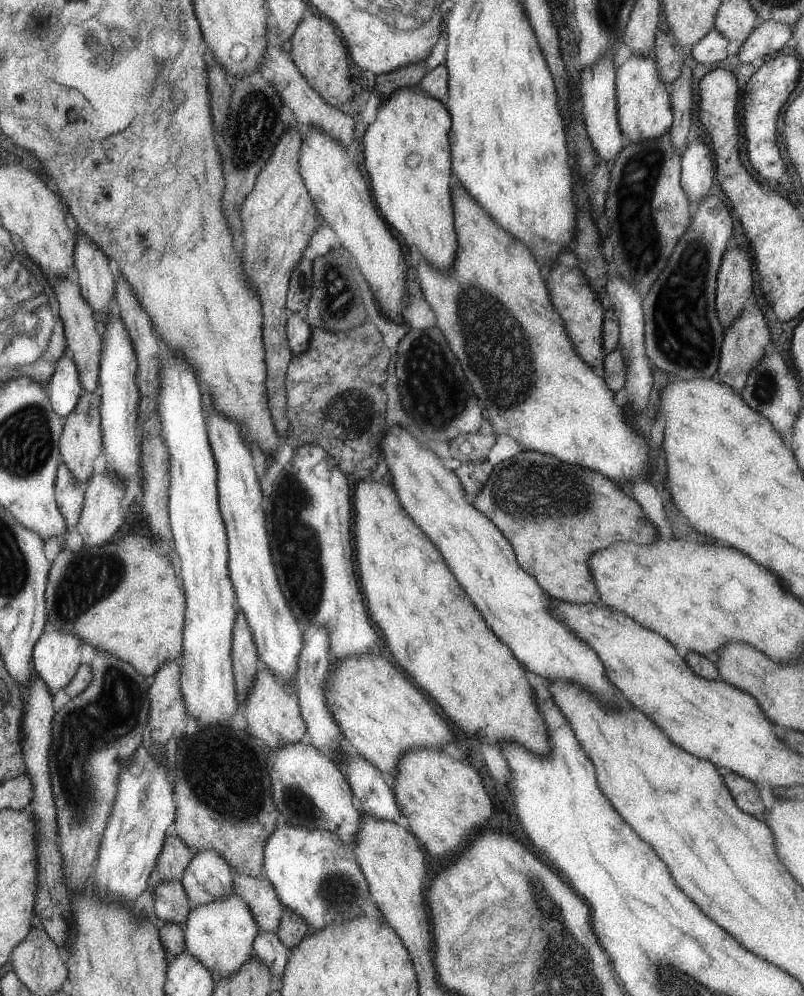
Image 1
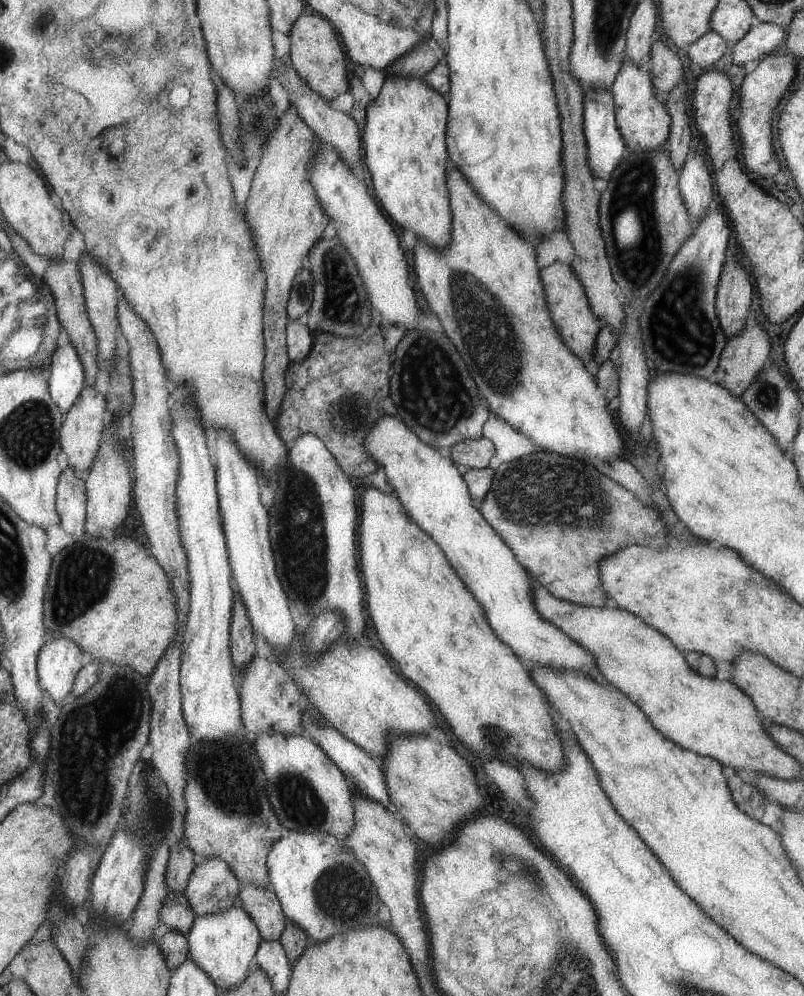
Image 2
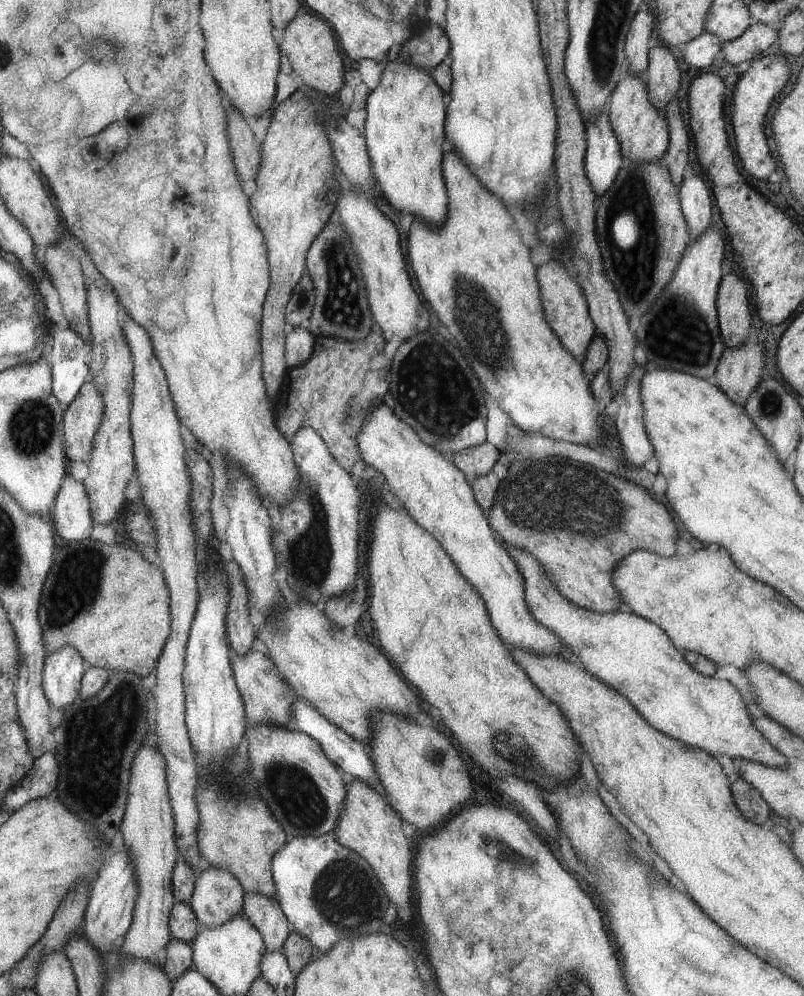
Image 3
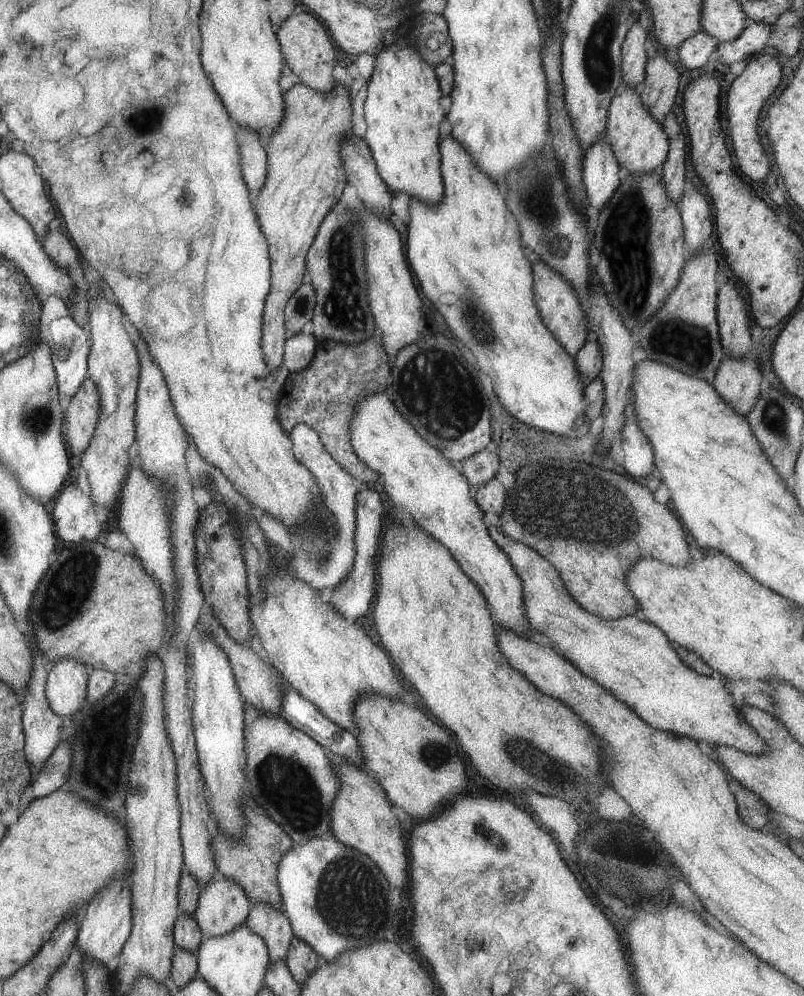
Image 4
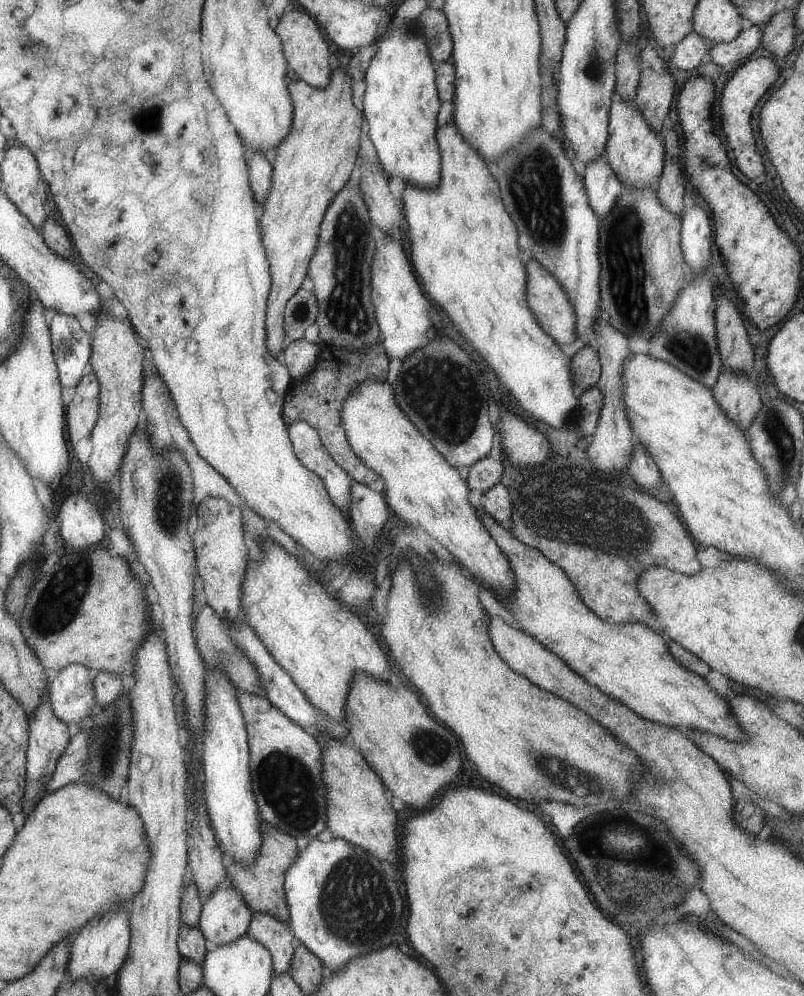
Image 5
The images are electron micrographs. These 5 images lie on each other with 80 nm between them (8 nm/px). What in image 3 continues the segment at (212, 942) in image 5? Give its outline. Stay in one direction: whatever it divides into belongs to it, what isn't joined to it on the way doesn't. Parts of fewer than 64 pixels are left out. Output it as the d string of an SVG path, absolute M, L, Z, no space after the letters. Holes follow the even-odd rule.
M210 865L197 877L189 905L203 927L217 927L241 914L245 893L241 882L230 871Z

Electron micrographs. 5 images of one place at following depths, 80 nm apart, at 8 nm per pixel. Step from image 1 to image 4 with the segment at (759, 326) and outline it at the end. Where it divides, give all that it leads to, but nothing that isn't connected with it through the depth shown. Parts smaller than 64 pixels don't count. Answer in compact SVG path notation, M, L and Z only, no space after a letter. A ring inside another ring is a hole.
M726 357L717 368L712 386L716 389L718 396L726 401L733 409L734 413L746 418L747 414L753 409L759 395L762 393L765 385L762 373L758 369L757 363L752 358L734 359Z

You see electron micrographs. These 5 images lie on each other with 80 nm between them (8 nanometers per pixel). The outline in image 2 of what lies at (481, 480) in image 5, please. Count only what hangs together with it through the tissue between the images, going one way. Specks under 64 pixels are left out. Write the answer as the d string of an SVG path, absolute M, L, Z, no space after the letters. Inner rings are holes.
M486 437L466 439L451 448L450 458L456 466L462 464L468 469L485 469L494 456L495 448Z

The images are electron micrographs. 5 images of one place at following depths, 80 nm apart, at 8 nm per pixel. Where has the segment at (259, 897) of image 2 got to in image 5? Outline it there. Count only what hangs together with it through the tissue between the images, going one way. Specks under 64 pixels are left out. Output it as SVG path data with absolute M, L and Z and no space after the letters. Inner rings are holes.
M253 913L247 935L270 951L275 975L286 975L295 953L291 927L273 916Z

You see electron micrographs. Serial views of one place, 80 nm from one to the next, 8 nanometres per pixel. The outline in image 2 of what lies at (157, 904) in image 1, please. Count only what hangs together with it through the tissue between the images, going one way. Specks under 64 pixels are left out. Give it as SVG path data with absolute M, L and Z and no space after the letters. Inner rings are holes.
M170 893L166 900L166 906L162 910L162 918L170 931L176 931L186 935L198 916L190 906L189 899L182 893Z

